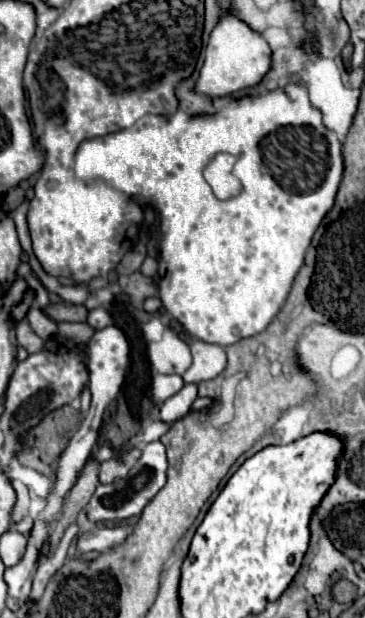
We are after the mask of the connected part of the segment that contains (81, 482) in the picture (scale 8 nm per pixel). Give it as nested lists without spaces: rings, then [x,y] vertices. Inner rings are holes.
[[[88,460],[86,466],[84,466],[84,470],[82,470],[82,474],[80,474],[80,478],[78,478],[78,482],[74,484],[74,488],[70,490],[70,494],[68,494],[68,498],[66,498],[66,502],[64,502],[64,514],[60,516],[60,520],[56,522],[54,532],[52,532],[50,538],[48,538],[50,552],[52,552],[54,546],[60,542],[64,530],[66,530],[72,522],[76,522],[78,512],[86,506],[86,502],[88,502],[90,496],[94,494],[96,484],[98,484],[96,464],[94,464],[92,460]]]

